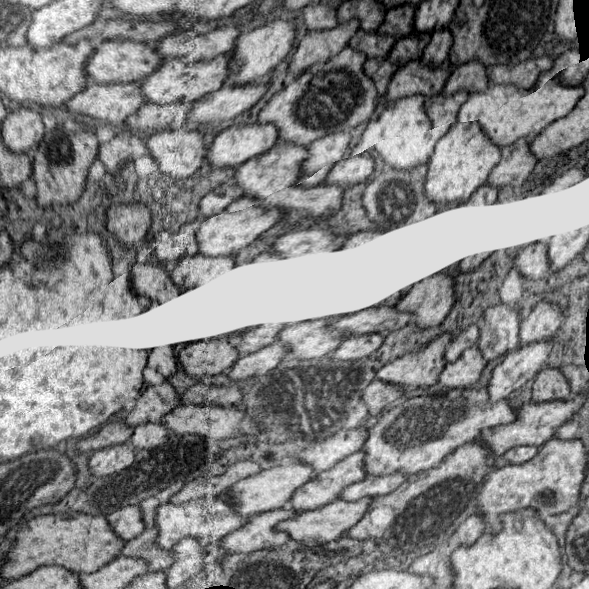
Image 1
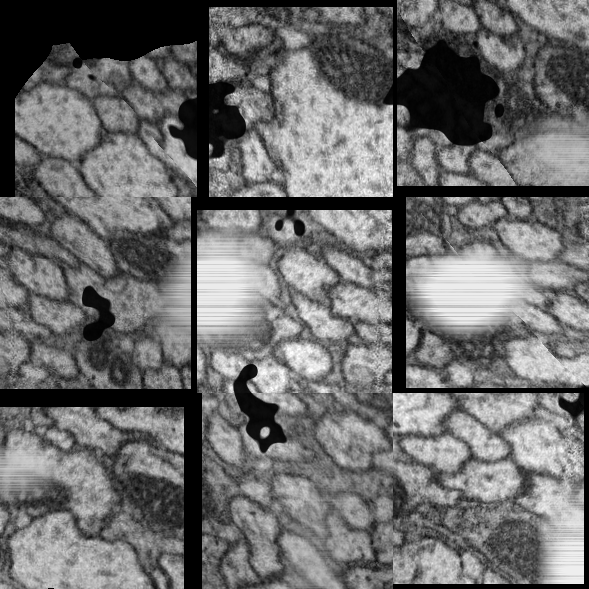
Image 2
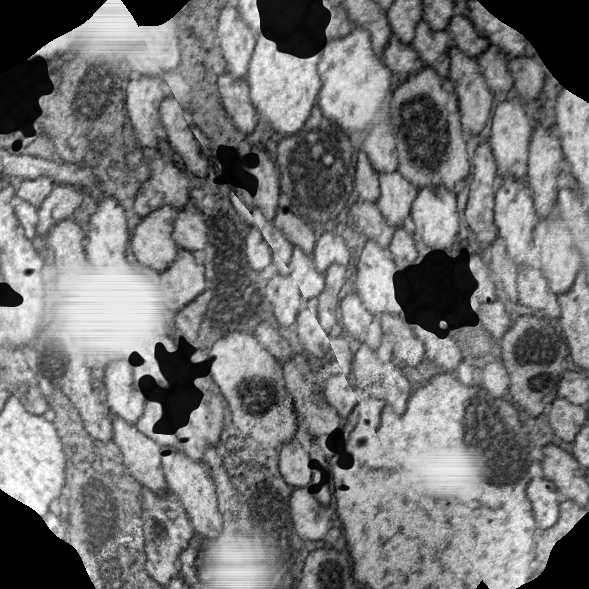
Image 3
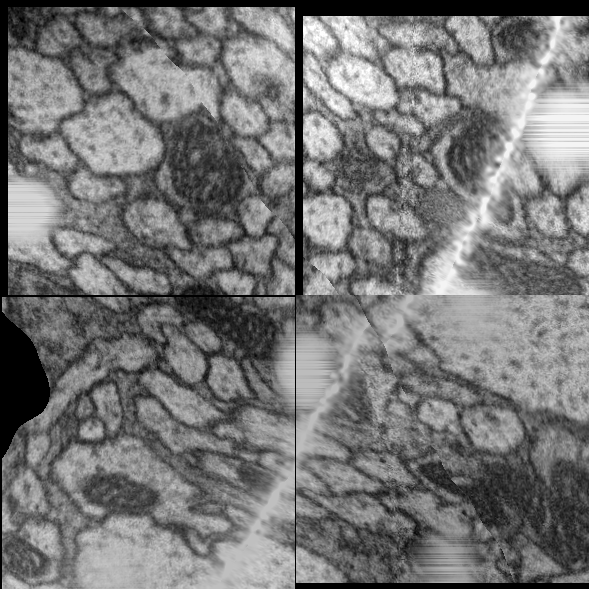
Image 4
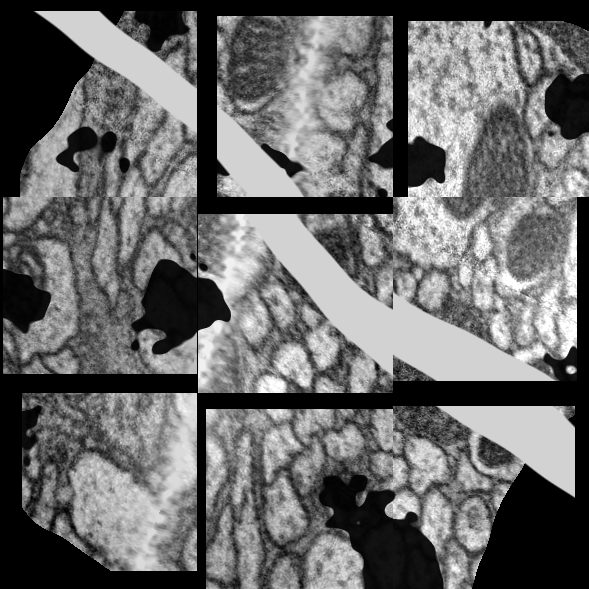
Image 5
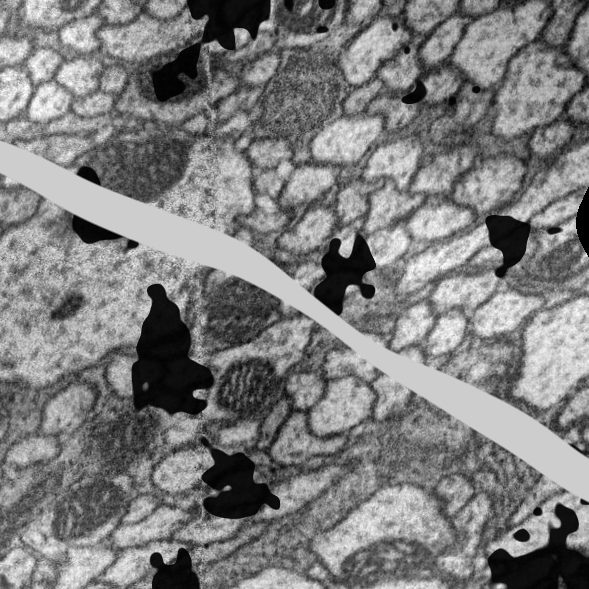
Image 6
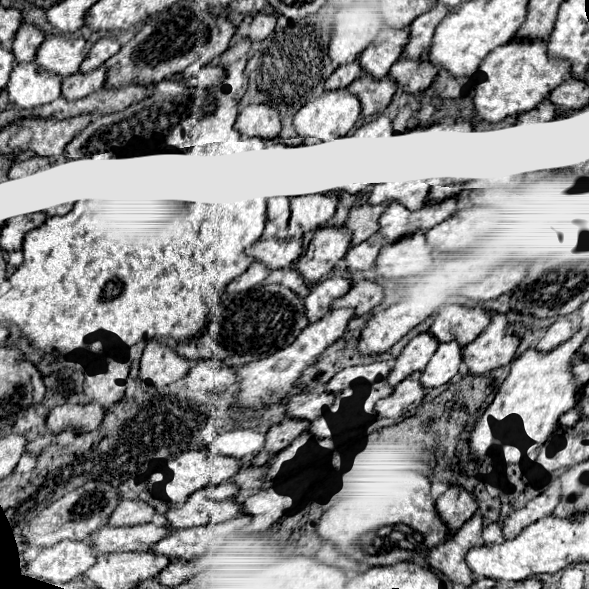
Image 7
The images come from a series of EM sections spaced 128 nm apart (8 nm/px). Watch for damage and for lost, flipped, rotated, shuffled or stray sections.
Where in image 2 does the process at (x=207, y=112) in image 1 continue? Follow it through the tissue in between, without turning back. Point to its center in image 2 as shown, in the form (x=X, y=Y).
(x=324, y=327)

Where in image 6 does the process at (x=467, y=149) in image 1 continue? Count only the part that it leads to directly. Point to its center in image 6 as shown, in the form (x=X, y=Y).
(x=540, y=81)

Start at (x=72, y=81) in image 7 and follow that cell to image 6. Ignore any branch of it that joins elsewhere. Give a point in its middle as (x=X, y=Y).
(x=99, y=103)

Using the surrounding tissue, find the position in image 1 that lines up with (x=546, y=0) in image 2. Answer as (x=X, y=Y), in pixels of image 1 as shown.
(x=78, y=401)

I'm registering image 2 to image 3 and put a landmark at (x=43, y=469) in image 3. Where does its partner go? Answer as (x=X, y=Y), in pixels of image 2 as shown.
(x=463, y=576)

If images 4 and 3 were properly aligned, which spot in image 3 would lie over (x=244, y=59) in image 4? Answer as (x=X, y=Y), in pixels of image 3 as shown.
(x=425, y=85)

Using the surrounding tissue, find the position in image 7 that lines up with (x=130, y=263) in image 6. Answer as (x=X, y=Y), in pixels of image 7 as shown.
(x=158, y=266)

